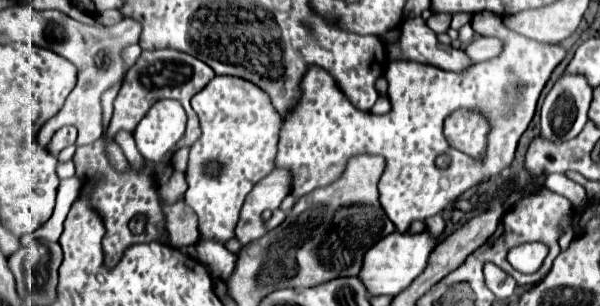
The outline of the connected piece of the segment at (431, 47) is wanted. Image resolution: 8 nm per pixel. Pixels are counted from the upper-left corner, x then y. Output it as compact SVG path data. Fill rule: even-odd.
M420 16L404 20L400 42L388 46L388 52L390 60L414 60L450 72L464 72L464 68L470 68L474 64L464 50L438 44L436 34Z

